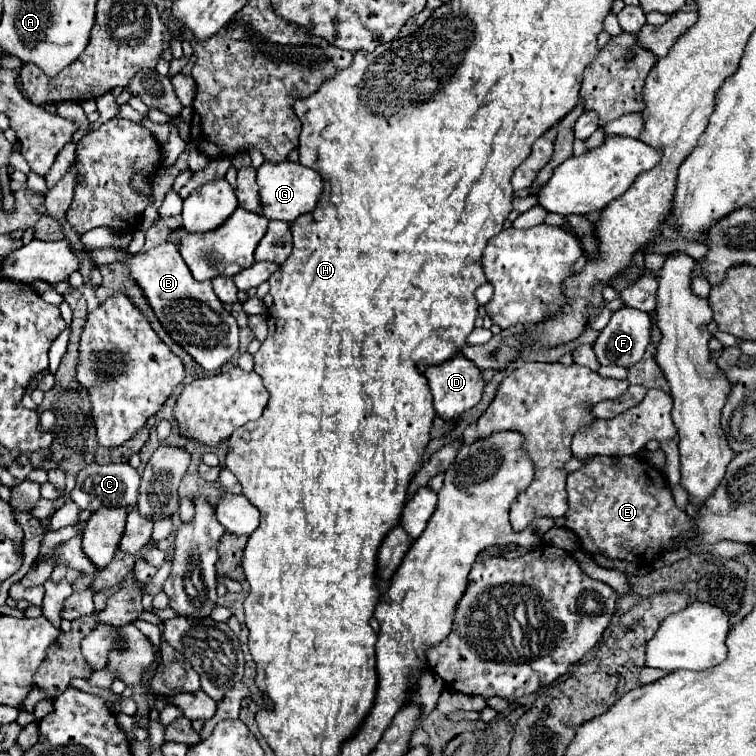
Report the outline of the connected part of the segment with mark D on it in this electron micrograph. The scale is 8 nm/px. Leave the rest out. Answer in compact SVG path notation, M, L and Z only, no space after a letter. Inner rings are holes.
M462 354L452 356L452 360L446 360L444 364L436 364L436 366L418 366L420 372L426 376L432 396L434 396L434 408L436 414L442 420L452 420L462 416L466 410L474 408L480 398L482 398L482 388L484 388L484 380L480 376L480 370L476 368L476 364L472 364L468 358L464 358Z

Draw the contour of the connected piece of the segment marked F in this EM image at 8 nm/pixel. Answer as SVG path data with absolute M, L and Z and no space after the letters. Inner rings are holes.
M620 308L612 314L608 326L594 342L594 354L602 366L632 366L642 356L650 342L648 314L632 308Z

